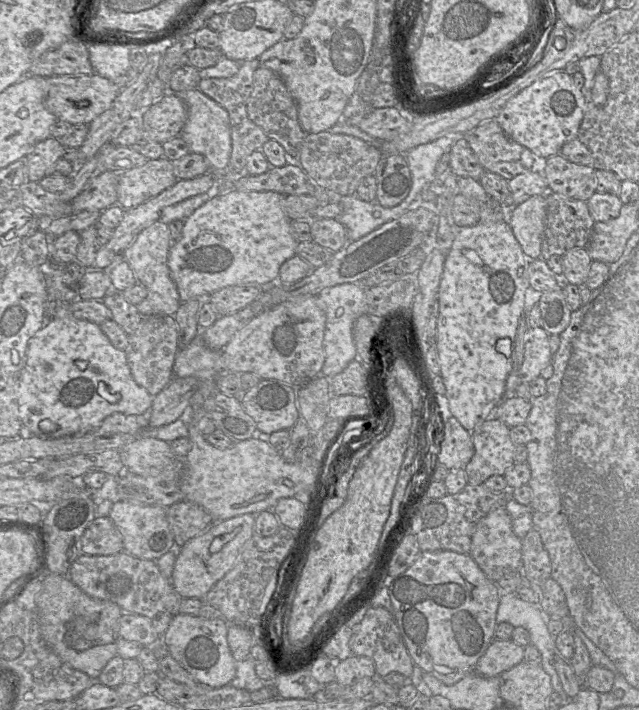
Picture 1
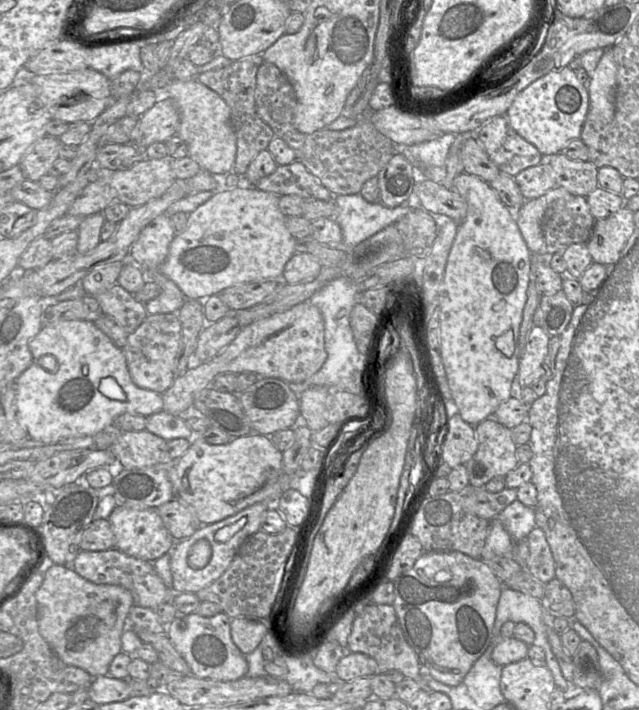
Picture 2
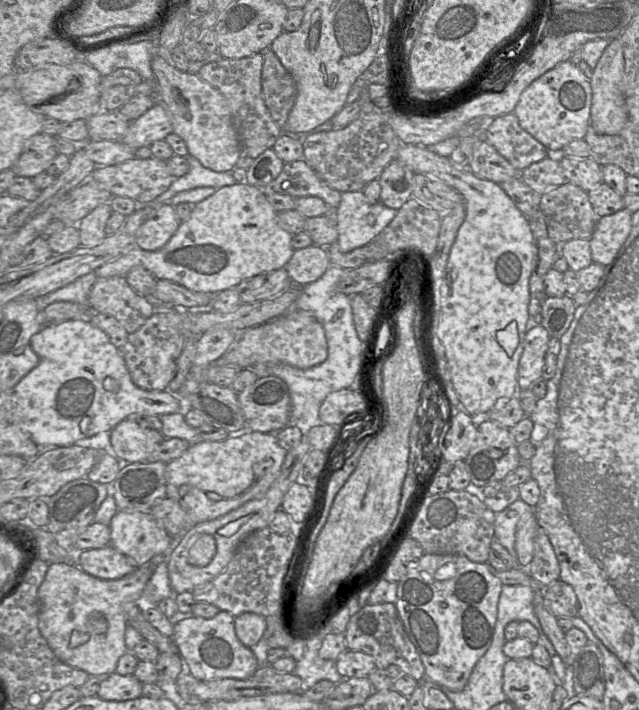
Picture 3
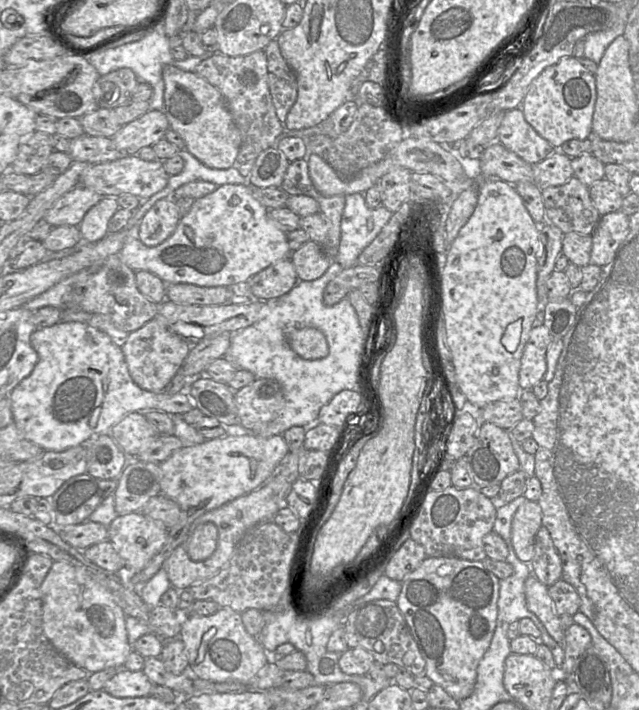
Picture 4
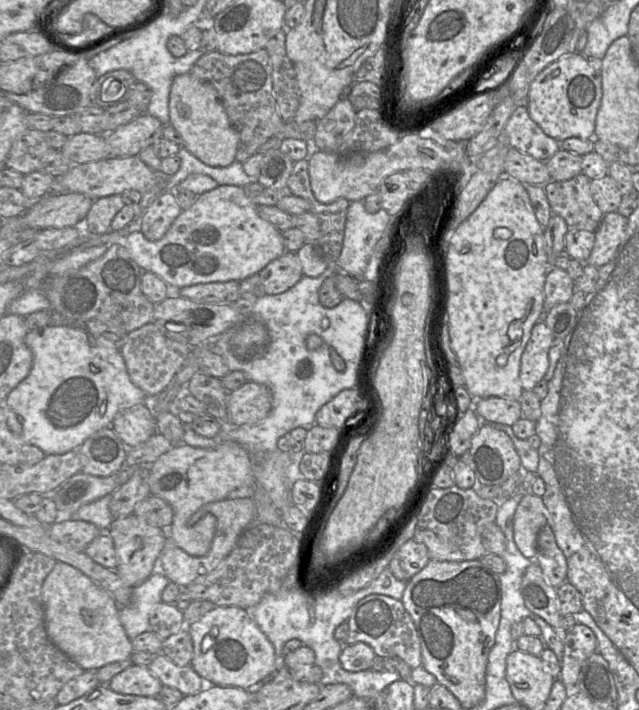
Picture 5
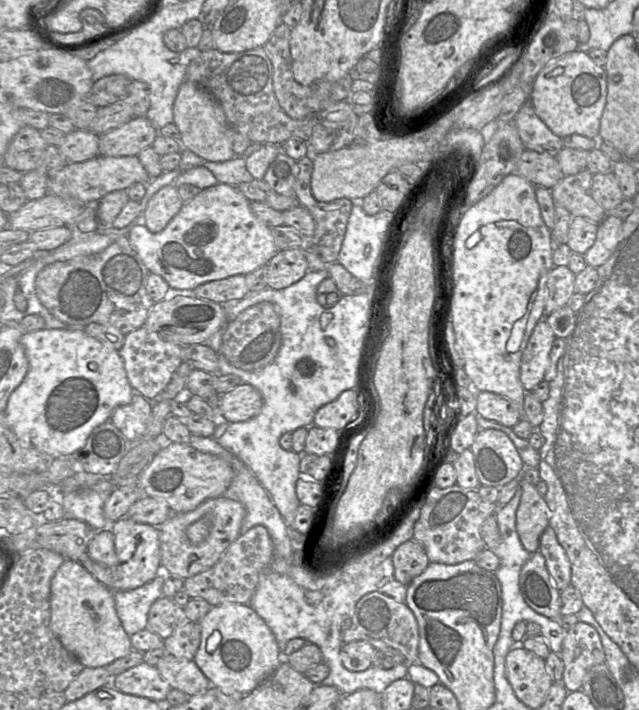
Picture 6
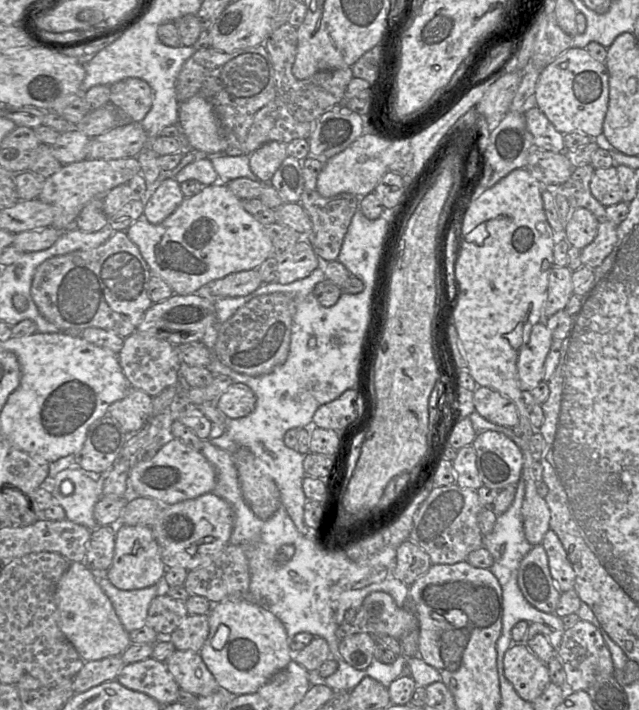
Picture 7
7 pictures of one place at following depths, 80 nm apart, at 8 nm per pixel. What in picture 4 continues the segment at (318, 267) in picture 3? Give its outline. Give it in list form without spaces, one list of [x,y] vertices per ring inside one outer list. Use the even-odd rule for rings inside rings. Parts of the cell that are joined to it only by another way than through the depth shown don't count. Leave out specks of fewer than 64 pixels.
[[[311,240],[291,252],[290,259],[299,281],[313,281],[320,278],[333,261],[320,244]]]

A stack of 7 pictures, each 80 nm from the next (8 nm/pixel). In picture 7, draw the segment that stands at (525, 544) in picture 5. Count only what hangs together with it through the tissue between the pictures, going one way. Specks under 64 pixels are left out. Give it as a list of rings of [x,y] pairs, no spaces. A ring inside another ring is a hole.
[[[523,467],[521,478],[525,482],[521,509],[524,535],[532,546],[539,545],[550,529],[550,510],[545,498],[537,492],[537,482],[532,476],[531,467]]]

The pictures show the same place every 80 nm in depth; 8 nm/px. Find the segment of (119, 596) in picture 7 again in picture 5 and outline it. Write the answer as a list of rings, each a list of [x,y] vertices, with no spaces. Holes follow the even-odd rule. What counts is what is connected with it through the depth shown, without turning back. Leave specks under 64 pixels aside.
[[[156,570],[132,590],[130,602],[119,608],[120,622],[130,640],[150,630],[150,612],[161,602],[162,592],[170,581]]]

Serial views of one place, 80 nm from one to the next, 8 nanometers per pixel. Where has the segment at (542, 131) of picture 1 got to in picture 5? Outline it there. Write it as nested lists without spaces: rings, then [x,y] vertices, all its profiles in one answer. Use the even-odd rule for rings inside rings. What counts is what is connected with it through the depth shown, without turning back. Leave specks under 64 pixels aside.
[[[575,51],[552,62],[530,84],[527,110],[530,118],[543,132],[561,143],[576,137],[593,139],[596,115],[602,98],[602,77],[582,56]]]

